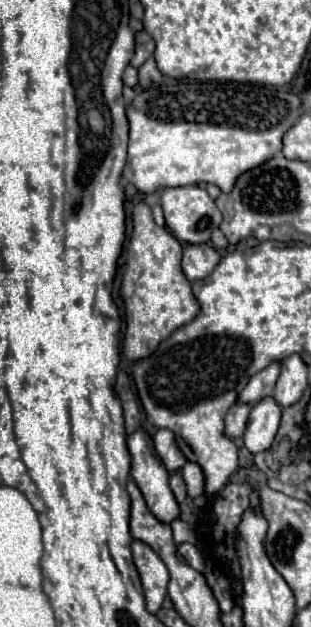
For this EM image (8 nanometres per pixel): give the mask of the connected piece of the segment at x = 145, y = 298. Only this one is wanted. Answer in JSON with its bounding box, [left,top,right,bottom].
[120,203,198,361]

